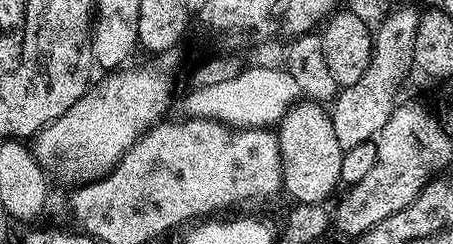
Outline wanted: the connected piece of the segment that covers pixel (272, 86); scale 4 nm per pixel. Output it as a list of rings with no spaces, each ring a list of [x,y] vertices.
[[[242,67],[235,78],[227,82],[218,82],[216,86],[205,86],[193,88],[190,96],[186,98],[185,104],[189,107],[188,115],[203,120],[222,120],[225,124],[238,128],[269,128],[276,125],[285,117],[285,113],[302,99],[302,93],[295,78],[284,67],[278,68],[249,68]]]

